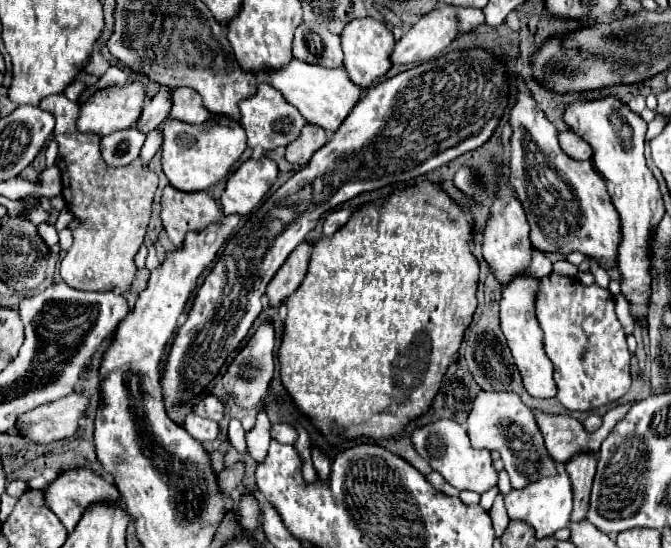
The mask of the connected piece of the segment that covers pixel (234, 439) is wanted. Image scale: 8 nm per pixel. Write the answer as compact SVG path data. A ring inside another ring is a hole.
M236 423L236 429L234 429L234 425L230 425L228 439L230 439L230 443L232 443L240 453L246 453L246 445L244 445L244 429L242 429L240 423Z

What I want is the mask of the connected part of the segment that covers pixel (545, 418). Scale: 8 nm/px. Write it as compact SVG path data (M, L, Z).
M624 403L624 405L616 405L614 409L610 409L604 415L602 427L594 433L586 431L584 425L570 415L552 415L552 413L544 413L538 409L534 409L532 413L536 417L538 429L544 435L544 443L546 443L550 457L554 461L566 463L572 455L580 453L582 449L596 453L600 449L600 443L610 433L610 429L614 429L614 423L618 423L618 419L622 419L630 407L632 403Z

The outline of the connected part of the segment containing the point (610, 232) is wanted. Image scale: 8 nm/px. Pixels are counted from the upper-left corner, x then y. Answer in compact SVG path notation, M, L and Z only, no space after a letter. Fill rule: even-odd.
M516 77L516 105L510 111L512 157L510 185L526 209L530 223L530 241L544 253L580 251L594 257L604 269L616 261L620 219L606 191L606 183L592 161L576 161L566 155L558 143L556 127L536 105L526 81Z

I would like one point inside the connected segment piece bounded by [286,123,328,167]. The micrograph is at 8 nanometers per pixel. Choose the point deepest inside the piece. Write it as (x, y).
(312, 138)

